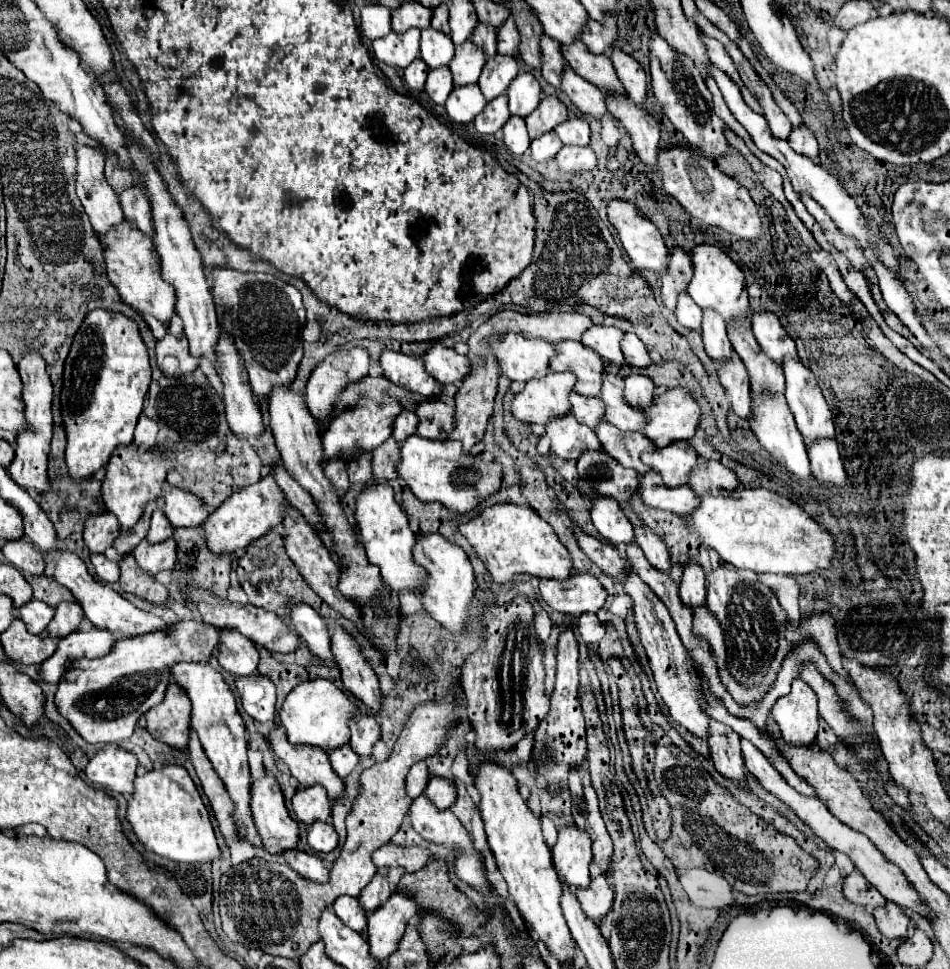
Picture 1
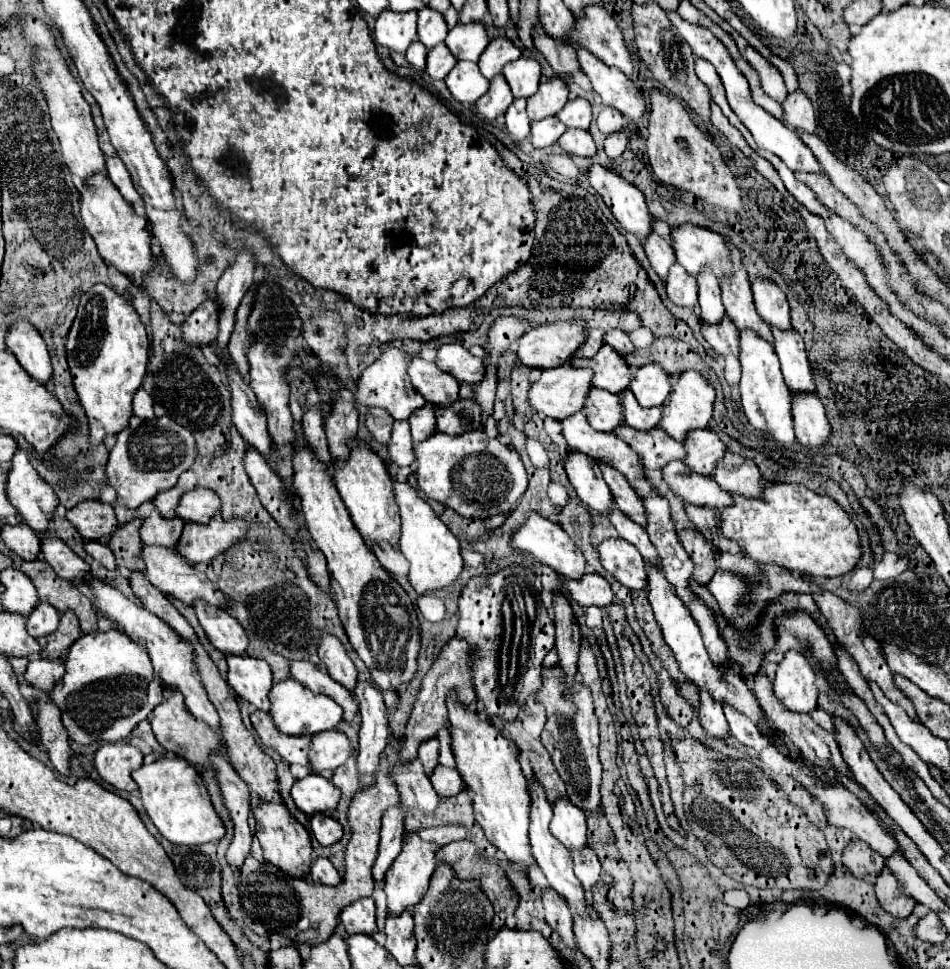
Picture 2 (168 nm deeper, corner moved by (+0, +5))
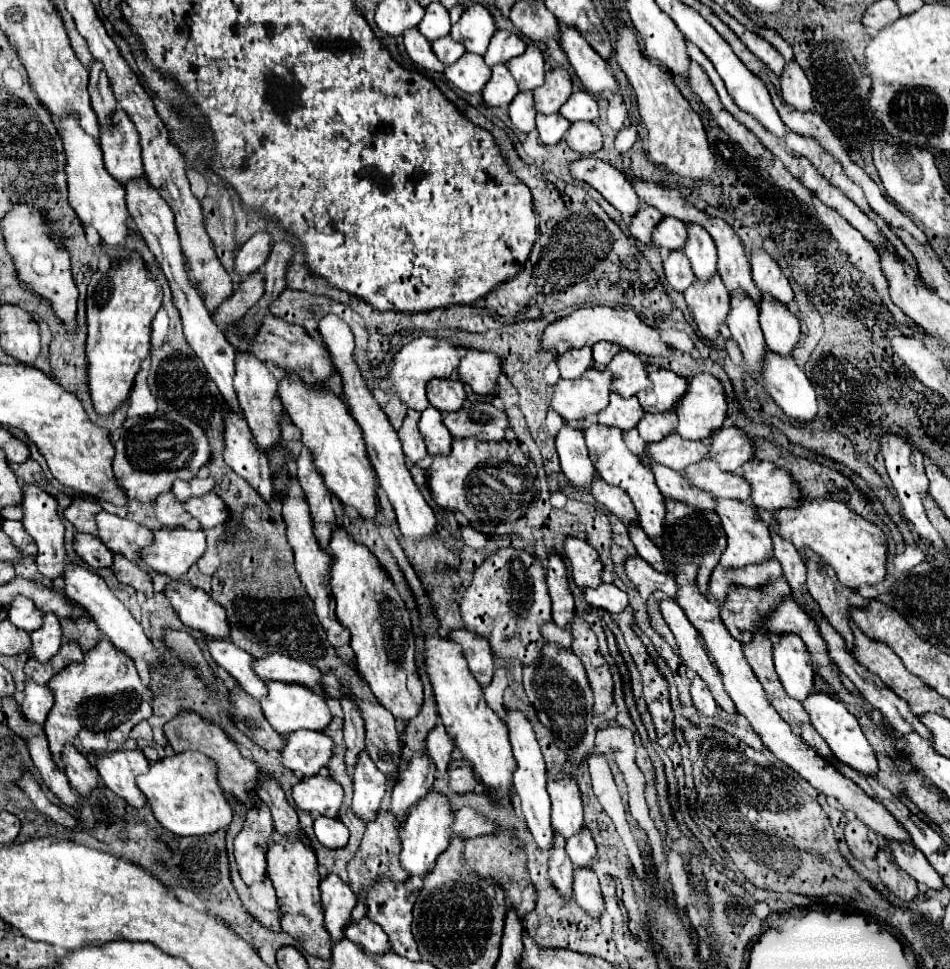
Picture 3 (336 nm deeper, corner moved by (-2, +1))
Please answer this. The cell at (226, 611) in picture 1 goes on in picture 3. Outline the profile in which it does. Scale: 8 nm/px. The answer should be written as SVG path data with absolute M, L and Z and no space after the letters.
M100 512L100 516L96 516L96 524L98 524L98 538L112 552L118 552L126 556L130 562L146 568L142 560L142 550L150 546L154 540L152 530L136 524L134 520L126 520L108 512Z

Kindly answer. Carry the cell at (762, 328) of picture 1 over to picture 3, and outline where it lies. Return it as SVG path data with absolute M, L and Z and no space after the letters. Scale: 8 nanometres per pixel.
M756 250L750 254L752 264L752 278L762 294L780 300L780 304L790 304L794 300L794 292L790 288L788 278L782 274L776 260L766 254L764 250Z

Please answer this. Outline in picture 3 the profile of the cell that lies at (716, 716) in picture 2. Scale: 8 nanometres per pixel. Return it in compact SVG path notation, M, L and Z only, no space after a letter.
M694 676L694 680L692 680L692 702L694 702L694 708L704 716L718 714L718 706L714 702L710 690L706 688L706 684L698 676Z

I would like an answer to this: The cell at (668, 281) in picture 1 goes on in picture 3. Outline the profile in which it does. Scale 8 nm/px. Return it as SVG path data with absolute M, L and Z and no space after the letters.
M642 204L640 206L640 212L636 212L636 216L632 218L632 224L630 224L630 234L640 240L642 244L646 246L654 246L652 242L652 232L656 228L656 224L662 220L664 216L660 212L656 212L656 208L648 206L648 204Z

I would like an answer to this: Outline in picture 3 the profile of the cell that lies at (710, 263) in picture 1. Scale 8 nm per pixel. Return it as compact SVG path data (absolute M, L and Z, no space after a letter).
M664 218L656 226L654 236L656 236L656 244L660 248L666 248L670 252L684 250L686 240L688 240L688 228L684 224L680 224L680 220L676 220L676 218Z

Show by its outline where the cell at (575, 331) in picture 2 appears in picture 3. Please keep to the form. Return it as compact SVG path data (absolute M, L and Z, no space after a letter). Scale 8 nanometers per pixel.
M590 306L572 312L570 316L564 316L556 322L552 322L540 340L540 346L548 352L554 352L556 356L562 354L562 346L566 344L568 348L582 348L582 346L594 346L596 342L606 340L620 344L626 350L636 350L646 356L660 356L668 352L668 344L664 344L658 336L658 330L650 328L648 324L642 322L642 318L634 310L624 310L624 308L608 308L608 306Z

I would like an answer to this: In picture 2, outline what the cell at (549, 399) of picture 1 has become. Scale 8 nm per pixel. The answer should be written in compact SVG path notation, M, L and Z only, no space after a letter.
M570 364L544 370L540 380L532 384L528 402L538 414L564 420L584 408L592 376L590 368L574 368Z

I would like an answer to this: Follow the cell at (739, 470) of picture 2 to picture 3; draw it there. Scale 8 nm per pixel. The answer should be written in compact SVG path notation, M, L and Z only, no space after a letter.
M760 462L760 464L744 464L742 474L750 488L752 488L752 500L760 510L778 510L796 506L800 492L796 488L796 482L778 466L772 462Z

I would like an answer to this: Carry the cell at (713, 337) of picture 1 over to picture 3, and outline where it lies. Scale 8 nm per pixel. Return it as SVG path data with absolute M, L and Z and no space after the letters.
M690 224L688 232L690 238L688 238L688 248L684 252L692 262L692 270L698 282L710 282L718 274L716 246L712 238L704 232L704 228L696 228L696 224Z

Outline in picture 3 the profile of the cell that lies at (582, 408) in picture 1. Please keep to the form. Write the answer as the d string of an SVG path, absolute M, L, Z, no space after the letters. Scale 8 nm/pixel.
M610 394L610 404L598 414L598 422L606 426L618 426L620 430L632 430L644 410L640 408L636 396L622 398L620 394Z

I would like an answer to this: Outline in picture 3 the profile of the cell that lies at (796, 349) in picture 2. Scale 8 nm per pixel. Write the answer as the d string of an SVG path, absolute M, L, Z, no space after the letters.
M764 296L760 306L760 326L766 344L774 354L782 358L794 354L802 332L800 332L800 320L796 318L796 314L790 312L790 308L784 308L780 306L778 300Z

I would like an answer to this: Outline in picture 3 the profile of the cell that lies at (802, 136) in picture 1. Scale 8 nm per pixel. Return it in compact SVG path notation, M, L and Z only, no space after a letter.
M796 62L786 64L782 78L780 78L780 84L782 84L782 96L784 96L786 104L790 104L792 108L796 108L800 112L812 112L814 110L810 82Z

